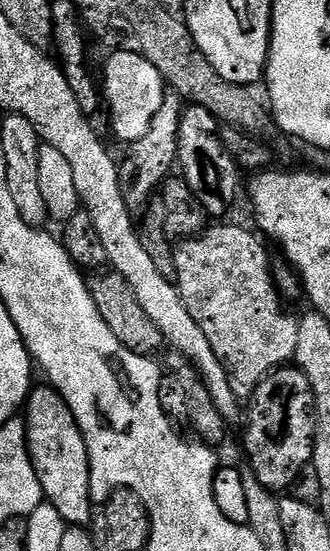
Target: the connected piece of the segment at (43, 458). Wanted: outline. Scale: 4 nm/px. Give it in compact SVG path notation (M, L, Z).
M50 384L43 385L37 385L29 393L22 414L28 437L28 455L32 457L34 472L38 472L47 505L59 512L68 526L87 527L92 518L94 503L86 440L64 397Z

